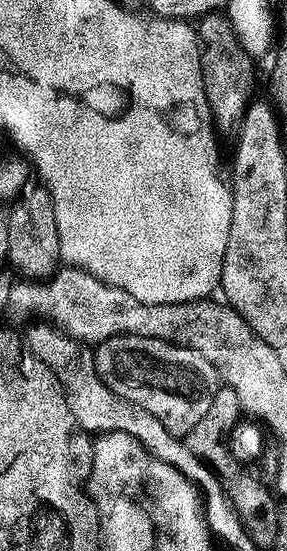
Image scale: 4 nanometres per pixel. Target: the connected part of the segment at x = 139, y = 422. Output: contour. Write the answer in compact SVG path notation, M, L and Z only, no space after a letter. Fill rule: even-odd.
M50 325L34 327L26 337L26 347L37 360L39 366L50 369L54 377L64 390L66 405L70 405L70 413L74 413L74 421L82 430L89 433L103 433L105 431L121 431L130 433L135 439L140 440L153 455L157 455L162 461L166 461L172 467L178 468L191 483L195 483L196 490L209 504L225 502L224 491L216 480L216 474L208 464L202 462L194 453L190 453L187 442L181 441L177 436L171 435L146 409L142 409L133 403L127 403L125 399L119 399L114 392L100 379L96 371L96 360L93 352L78 339L71 339L63 331Z

